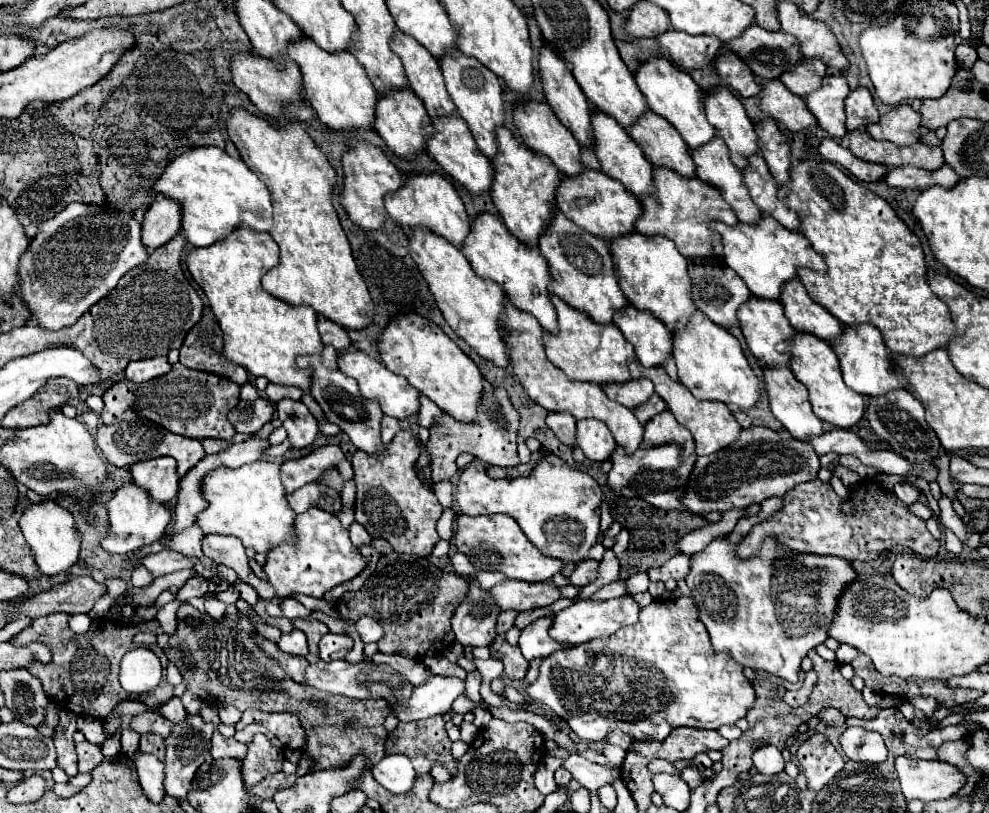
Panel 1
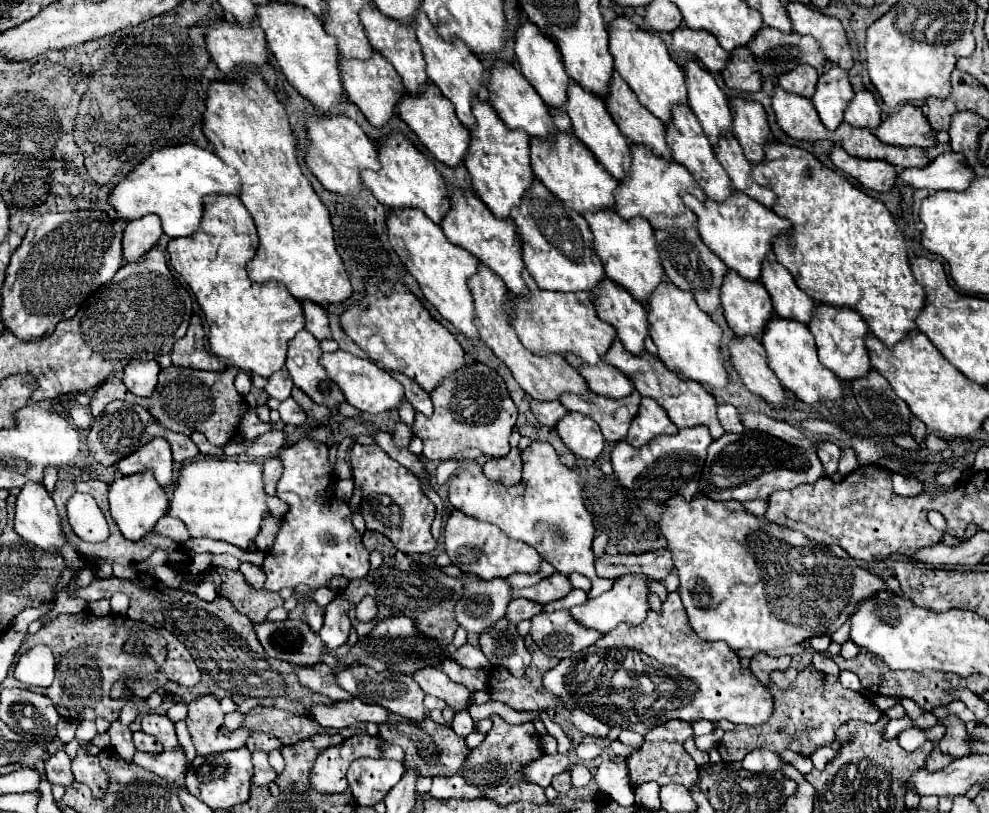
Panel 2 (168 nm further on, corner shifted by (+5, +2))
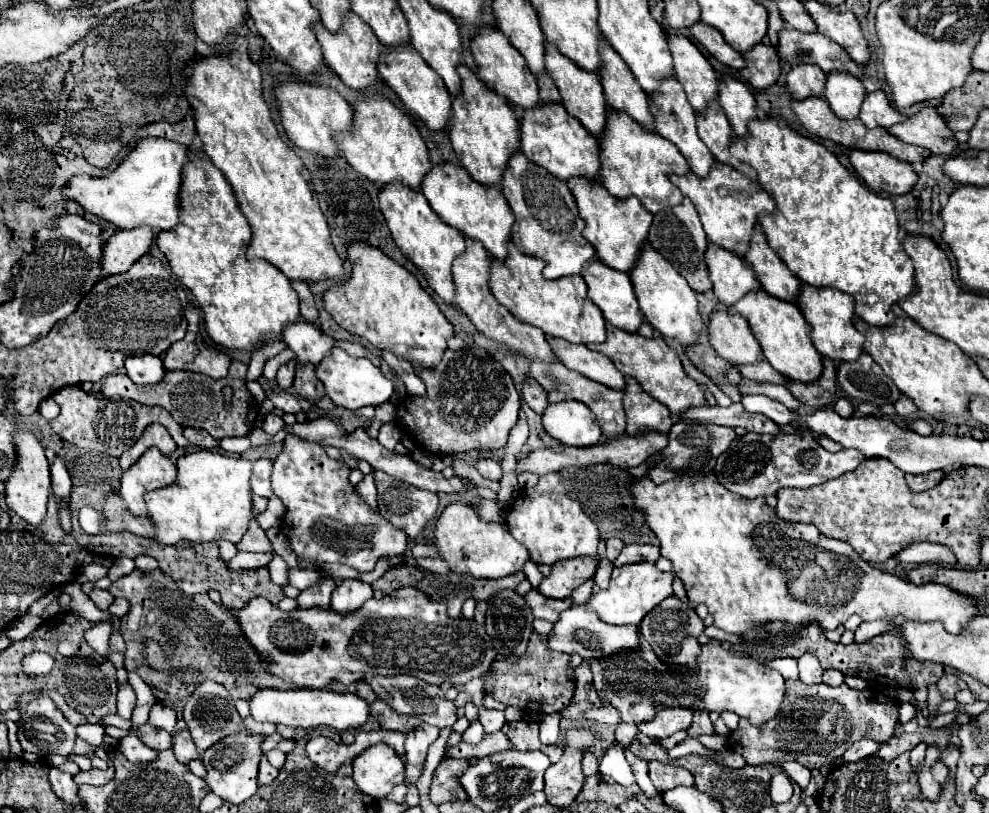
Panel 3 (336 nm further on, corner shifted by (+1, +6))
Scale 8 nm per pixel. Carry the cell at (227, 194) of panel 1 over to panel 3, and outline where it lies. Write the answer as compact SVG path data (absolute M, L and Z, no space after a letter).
M144 138L110 176L76 176L70 180L64 196L80 202L84 210L112 222L122 230L144 224L152 226L154 230L172 230L180 222L180 174L194 156L196 152L190 146L166 138Z

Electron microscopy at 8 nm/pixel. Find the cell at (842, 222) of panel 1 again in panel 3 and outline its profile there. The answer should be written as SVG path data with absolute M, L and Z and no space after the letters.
M782 118L752 120L748 138L734 138L732 154L758 174L760 186L774 198L778 212L760 216L760 226L774 252L786 266L804 282L816 288L836 288L856 300L856 316L872 326L884 328L894 324L896 314L892 306L910 296L916 288L914 266L900 242L900 224L894 214L890 198L882 198L864 188L862 182L850 174L838 158L822 144L798 134Z

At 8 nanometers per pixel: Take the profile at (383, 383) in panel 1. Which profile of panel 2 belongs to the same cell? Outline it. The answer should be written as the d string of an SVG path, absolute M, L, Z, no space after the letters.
M336 350L332 354L322 354L320 364L328 372L330 380L340 386L340 390L346 396L346 402L352 404L354 408L358 408L360 412L380 414L380 412L386 412L386 410L392 410L392 408L400 406L400 402L404 398L402 384L396 382L388 372L378 368L372 360L358 358L350 352L344 352L344 350Z

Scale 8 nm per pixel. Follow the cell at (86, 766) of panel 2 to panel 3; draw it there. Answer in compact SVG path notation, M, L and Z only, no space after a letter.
M90 768L88 772L78 772L78 774L74 776L76 784L92 784L92 786L104 786L104 784L108 784L112 778L114 778L114 768L106 768L106 770Z

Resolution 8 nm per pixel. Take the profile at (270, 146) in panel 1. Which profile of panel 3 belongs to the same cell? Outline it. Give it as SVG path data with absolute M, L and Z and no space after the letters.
M238 36L236 50L228 56L206 56L198 58L188 66L188 88L186 96L192 108L196 110L196 130L202 140L202 150L210 156L212 164L222 170L226 180L232 184L236 200L252 226L252 240L246 250L246 258L262 258L274 264L288 280L300 282L320 282L334 280L344 276L344 266L340 256L334 250L328 222L320 210L318 198L310 186L310 174L304 162L288 148L276 132L276 124L270 118L270 108L262 94L262 78L260 68L250 60L246 52L246 38Z

